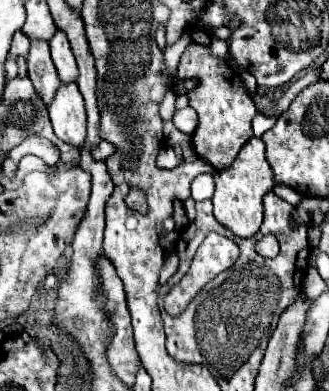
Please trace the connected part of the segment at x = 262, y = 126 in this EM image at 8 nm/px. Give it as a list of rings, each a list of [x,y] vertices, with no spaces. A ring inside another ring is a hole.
[[[258,114],[254,118],[254,136],[262,136],[266,130],[270,130],[274,124],[276,124],[276,118],[278,116],[264,116],[264,114]]]

